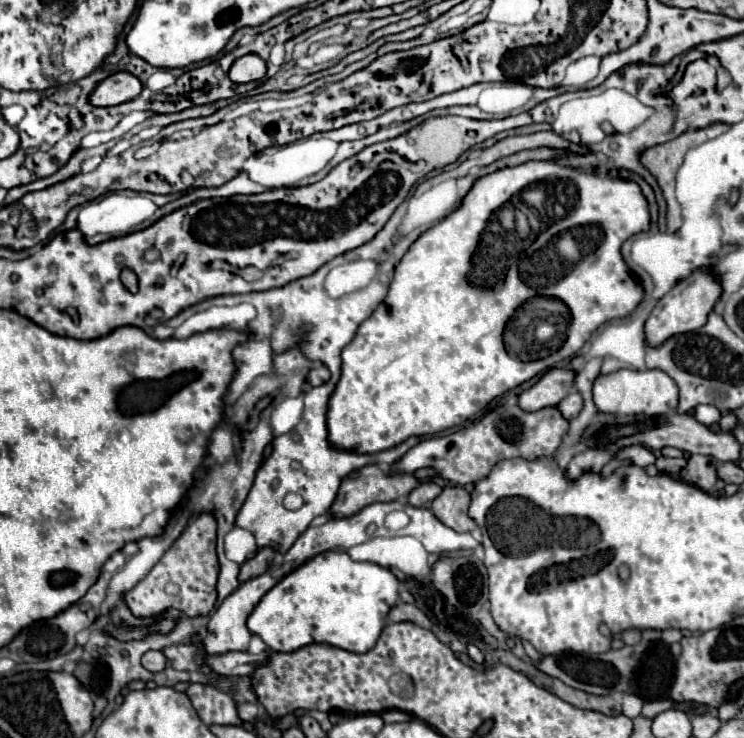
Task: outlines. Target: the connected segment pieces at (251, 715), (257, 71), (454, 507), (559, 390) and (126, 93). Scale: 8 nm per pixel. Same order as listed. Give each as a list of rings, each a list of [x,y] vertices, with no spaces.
[[[250,702],[239,704],[237,710],[239,710],[239,718],[241,718],[243,722],[251,722],[251,720],[255,720],[258,716],[257,705]]]
[[[245,54],[233,62],[233,66],[229,70],[229,78],[235,84],[245,84],[245,82],[253,82],[253,80],[263,78],[265,72],[267,72],[265,62],[257,54]]]
[[[445,486],[443,492],[433,500],[431,510],[445,526],[457,532],[471,532],[477,528],[477,522],[473,522],[473,518],[469,518],[467,514],[469,502],[471,502],[471,496],[465,488]]]
[[[551,368],[545,372],[537,384],[533,384],[529,390],[525,390],[519,396],[519,406],[525,412],[535,412],[547,406],[557,406],[573,386],[575,374],[571,370],[563,368]]]
[[[115,72],[97,84],[89,100],[93,106],[117,106],[137,98],[141,90],[143,90],[143,84],[137,76],[129,72]]]

